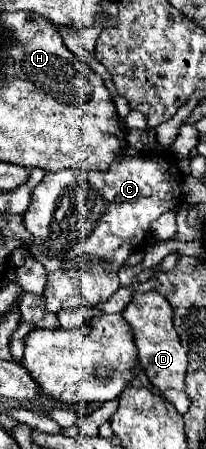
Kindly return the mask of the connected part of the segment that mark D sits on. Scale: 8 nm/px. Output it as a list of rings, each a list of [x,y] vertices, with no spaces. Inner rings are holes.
[[[147,291],[131,299],[131,303],[123,311],[125,321],[133,329],[135,345],[139,349],[139,359],[143,365],[143,371],[147,379],[151,381],[157,391],[167,391],[167,389],[185,389],[185,375],[187,375],[187,365],[189,357],[185,349],[181,347],[181,341],[177,337],[177,331],[173,327],[173,311],[169,309],[169,301],[161,297],[157,291]]]

